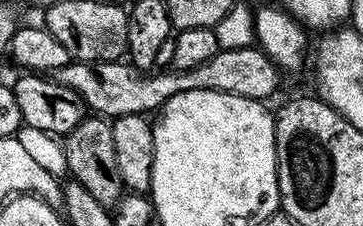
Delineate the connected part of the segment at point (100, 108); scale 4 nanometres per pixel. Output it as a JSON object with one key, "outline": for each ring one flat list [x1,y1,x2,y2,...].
{"outline":[[255,46,227,52,219,50,216,58,212,58,212,62,204,62,204,66,196,66,196,70,187,72,162,70,159,76,154,75,143,75,126,62,112,64,72,62,57,72,56,79,59,84,68,86,68,90,76,90,76,94,80,94,80,98,91,113,113,122,125,116,146,116,157,113,172,98,196,90,232,94,240,98,266,102,269,101,269,96,274,96,278,92,280,70,261,47]]}

